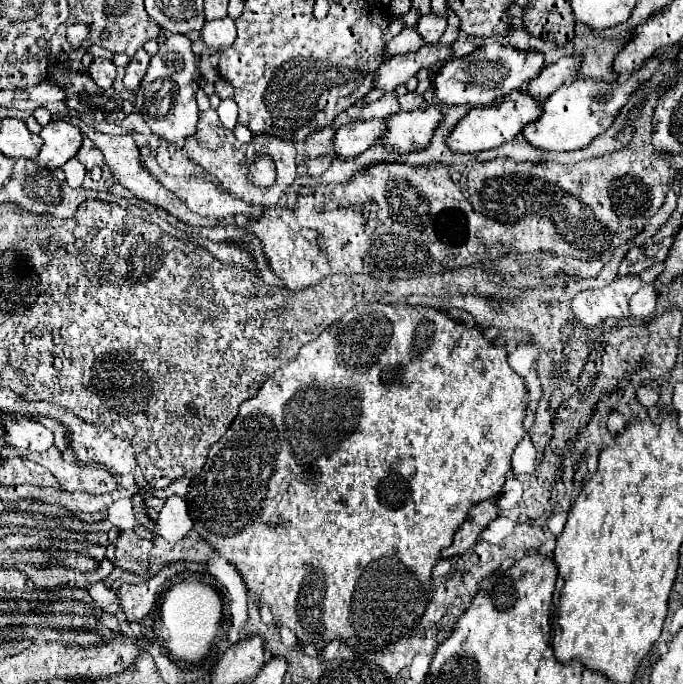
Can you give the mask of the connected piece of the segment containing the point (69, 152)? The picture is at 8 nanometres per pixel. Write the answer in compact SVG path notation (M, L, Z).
M51 120L41 132L43 148L35 162L41 168L61 168L69 158L73 158L83 142L83 134L69 122Z

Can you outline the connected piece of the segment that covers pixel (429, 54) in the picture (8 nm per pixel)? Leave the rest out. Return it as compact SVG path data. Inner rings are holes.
M433 44L433 46L423 46L417 52L407 52L407 54L397 54L389 60L385 60L377 72L375 72L375 82L373 88L381 90L383 94L393 92L399 84L407 82L411 76L415 76L421 68L431 66L437 60L449 60L451 50L449 46Z

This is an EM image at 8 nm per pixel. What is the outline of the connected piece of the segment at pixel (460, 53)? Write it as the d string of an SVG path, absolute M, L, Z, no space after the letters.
M456 41L451 45L452 55L455 58L467 56L476 50L477 46L472 42L460 42Z

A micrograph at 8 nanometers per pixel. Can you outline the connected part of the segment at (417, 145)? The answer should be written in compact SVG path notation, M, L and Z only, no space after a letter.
M437 106L425 110L417 108L411 112L397 112L385 120L387 130L381 136L381 144L397 154L409 154L423 150L433 136L433 130L441 122Z

